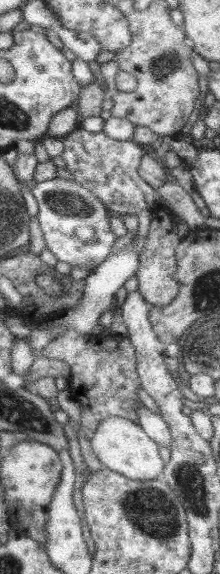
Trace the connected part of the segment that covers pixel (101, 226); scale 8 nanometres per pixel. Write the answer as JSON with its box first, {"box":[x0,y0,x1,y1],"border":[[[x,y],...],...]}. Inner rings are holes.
{"box":[32,177,118,268],"border":[[[55,177],[36,183],[32,193],[38,202],[37,217],[46,247],[58,261],[67,262],[71,268],[94,267],[111,254],[111,247],[118,239],[110,225],[111,213],[87,188],[74,180]]]}

